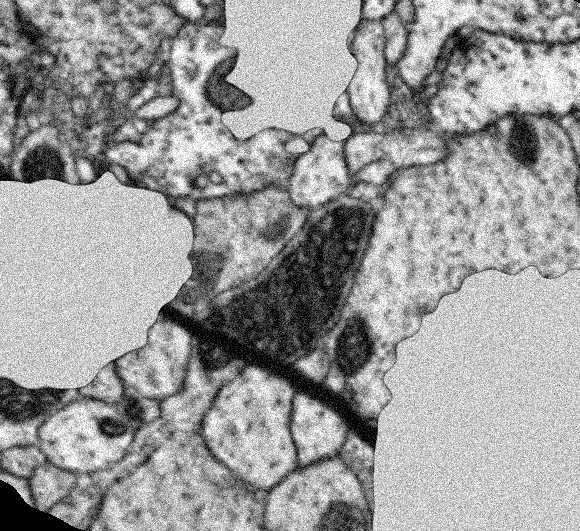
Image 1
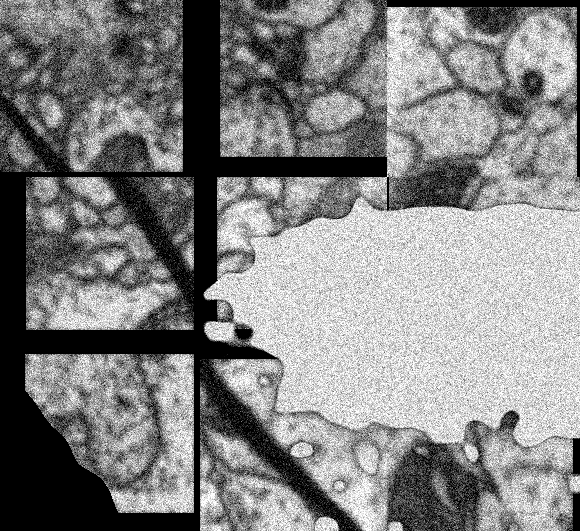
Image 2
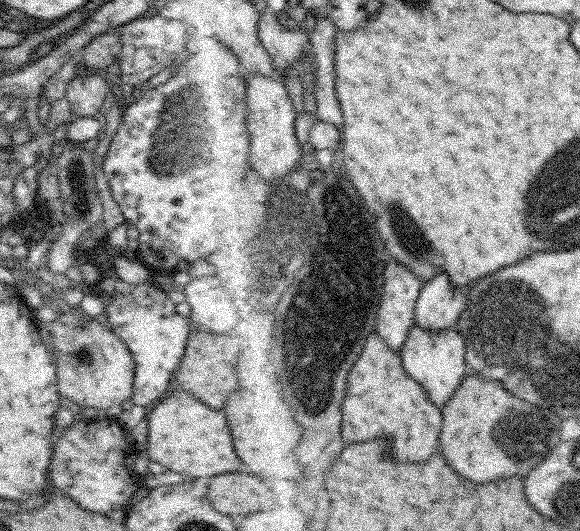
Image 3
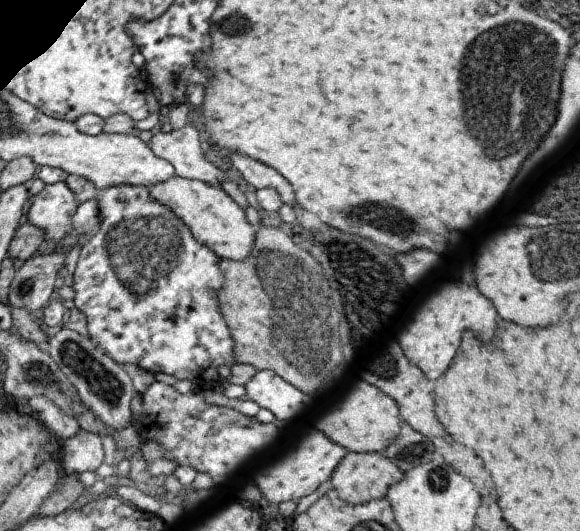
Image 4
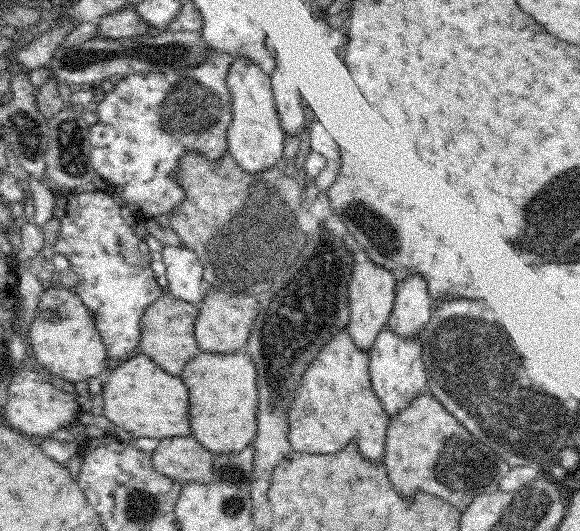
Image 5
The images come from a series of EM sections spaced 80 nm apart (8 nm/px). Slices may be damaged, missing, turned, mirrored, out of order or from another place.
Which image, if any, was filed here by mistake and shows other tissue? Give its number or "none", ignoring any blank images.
none

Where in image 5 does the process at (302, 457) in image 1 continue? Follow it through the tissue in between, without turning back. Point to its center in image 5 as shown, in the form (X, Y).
(396, 370)

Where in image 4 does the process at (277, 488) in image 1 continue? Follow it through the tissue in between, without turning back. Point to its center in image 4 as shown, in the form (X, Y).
(523, 270)

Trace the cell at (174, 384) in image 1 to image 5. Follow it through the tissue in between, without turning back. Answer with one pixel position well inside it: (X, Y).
(224, 399)

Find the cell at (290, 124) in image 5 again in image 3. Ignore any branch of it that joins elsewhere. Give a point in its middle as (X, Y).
(286, 45)

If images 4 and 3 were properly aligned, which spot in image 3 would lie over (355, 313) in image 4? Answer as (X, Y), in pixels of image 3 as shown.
(317, 275)

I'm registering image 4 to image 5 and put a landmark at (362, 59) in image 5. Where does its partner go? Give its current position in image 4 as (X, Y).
(226, 139)

